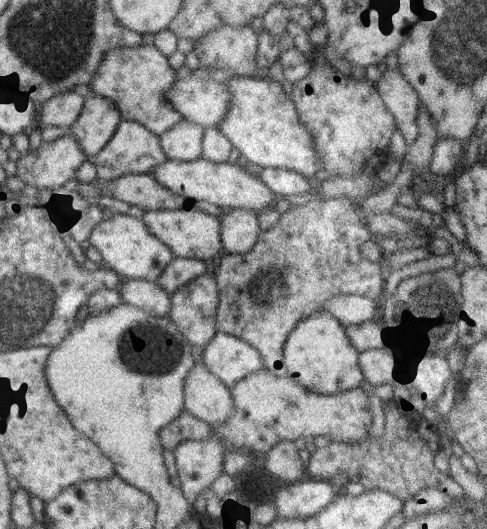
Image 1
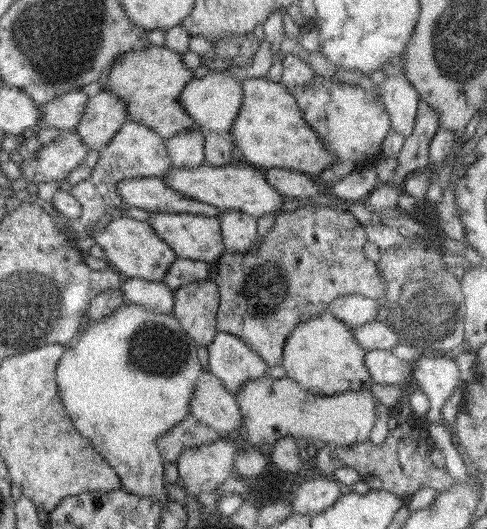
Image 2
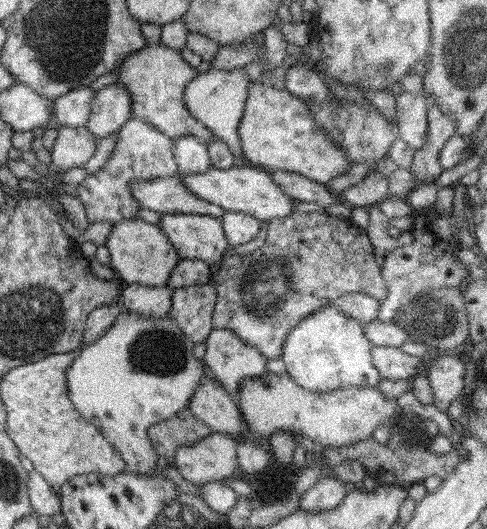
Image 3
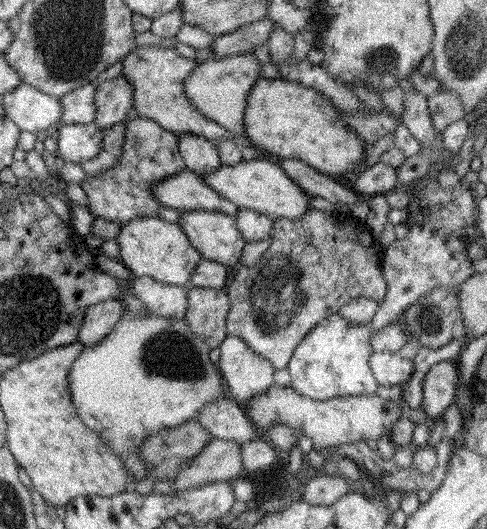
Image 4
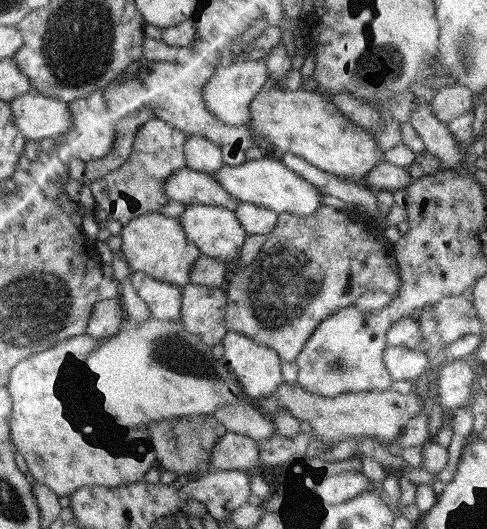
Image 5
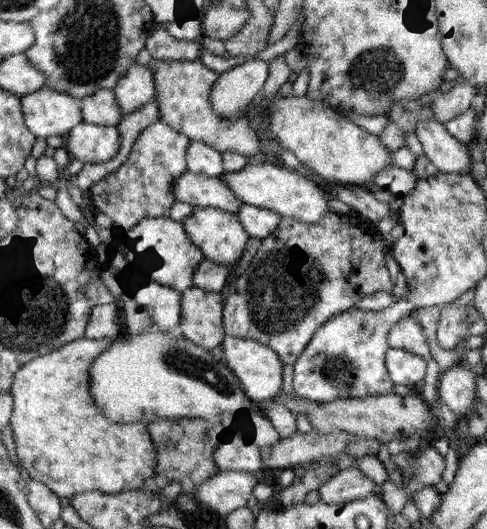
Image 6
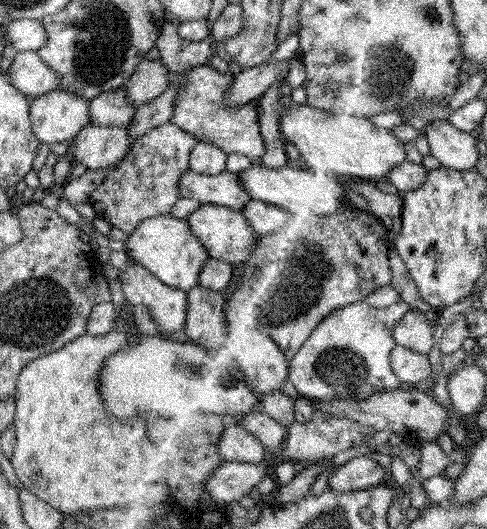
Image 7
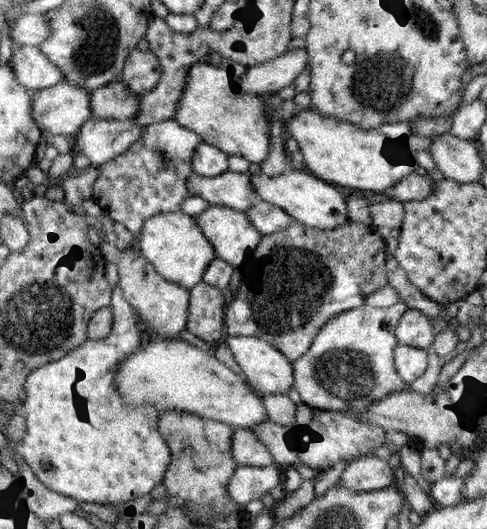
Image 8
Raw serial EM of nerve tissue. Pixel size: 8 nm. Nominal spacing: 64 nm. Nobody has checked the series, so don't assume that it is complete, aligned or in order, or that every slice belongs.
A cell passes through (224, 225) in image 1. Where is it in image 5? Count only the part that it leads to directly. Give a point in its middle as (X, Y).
(256, 220)

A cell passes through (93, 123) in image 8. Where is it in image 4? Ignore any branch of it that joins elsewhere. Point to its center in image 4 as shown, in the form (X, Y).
(76, 144)

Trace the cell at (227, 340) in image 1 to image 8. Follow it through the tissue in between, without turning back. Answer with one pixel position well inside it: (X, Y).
(269, 372)

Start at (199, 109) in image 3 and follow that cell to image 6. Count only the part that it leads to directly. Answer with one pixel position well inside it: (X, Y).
(234, 92)

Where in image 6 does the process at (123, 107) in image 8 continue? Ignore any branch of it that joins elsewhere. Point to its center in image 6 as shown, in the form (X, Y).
(102, 108)

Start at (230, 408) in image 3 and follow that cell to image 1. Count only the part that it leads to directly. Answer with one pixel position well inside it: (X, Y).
(208, 398)

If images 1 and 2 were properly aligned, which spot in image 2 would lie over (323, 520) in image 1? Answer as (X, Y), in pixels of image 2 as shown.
(327, 519)

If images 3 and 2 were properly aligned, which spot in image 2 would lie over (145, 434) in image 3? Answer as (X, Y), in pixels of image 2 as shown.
(149, 445)

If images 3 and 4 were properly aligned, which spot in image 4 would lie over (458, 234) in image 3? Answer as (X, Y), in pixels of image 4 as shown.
(456, 224)

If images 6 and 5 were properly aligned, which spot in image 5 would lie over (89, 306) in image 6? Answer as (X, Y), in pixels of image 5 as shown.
(92, 303)

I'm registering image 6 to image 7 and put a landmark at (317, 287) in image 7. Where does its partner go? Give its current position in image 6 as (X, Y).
(318, 294)

